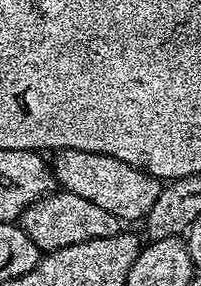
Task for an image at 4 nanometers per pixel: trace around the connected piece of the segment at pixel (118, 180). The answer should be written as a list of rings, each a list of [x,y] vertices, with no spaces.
[[[65,149],[54,152],[51,159],[56,184],[64,191],[92,201],[101,209],[107,209],[122,222],[140,222],[155,205],[162,182],[145,171],[135,170],[118,158],[105,154],[87,153],[85,150]]]

